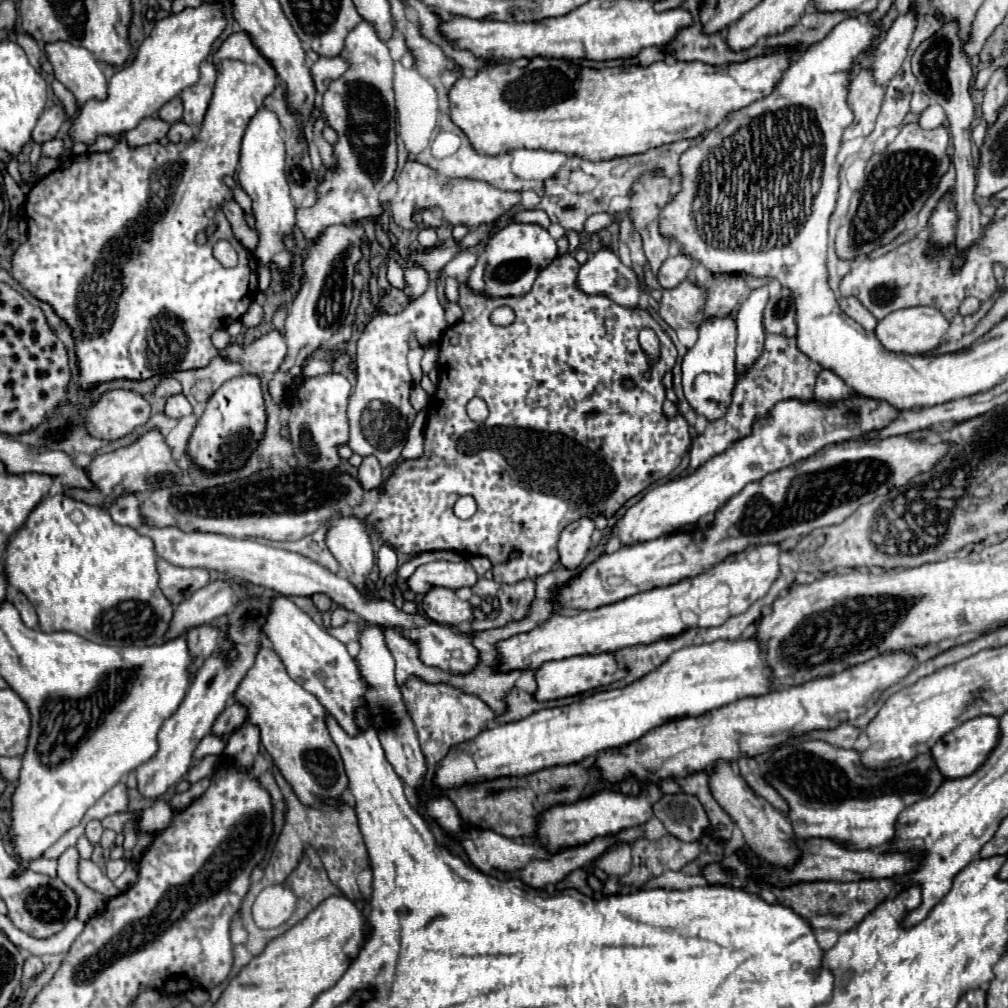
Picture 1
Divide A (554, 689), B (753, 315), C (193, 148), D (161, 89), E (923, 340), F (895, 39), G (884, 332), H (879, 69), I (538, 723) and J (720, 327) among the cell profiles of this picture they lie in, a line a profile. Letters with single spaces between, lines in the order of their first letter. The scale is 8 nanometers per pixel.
A
B
C
D
E G
F H
I
J

